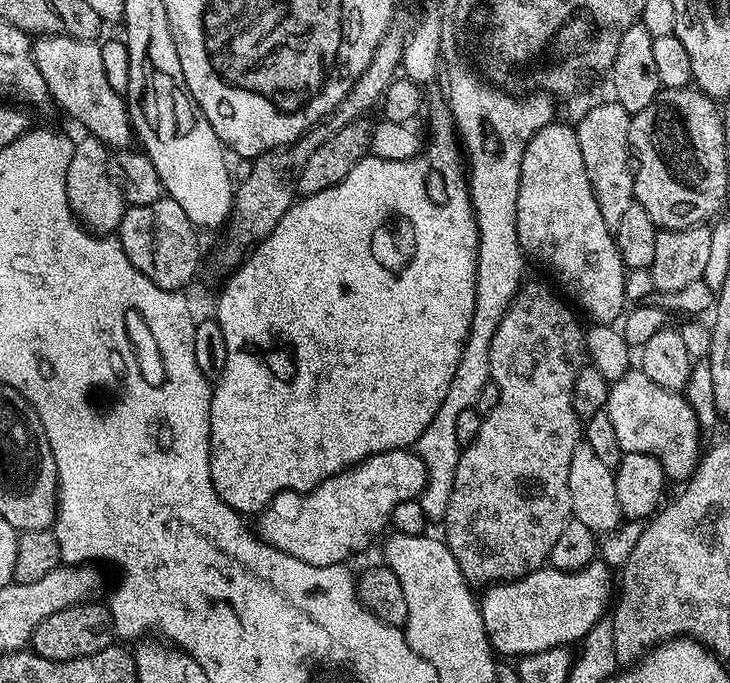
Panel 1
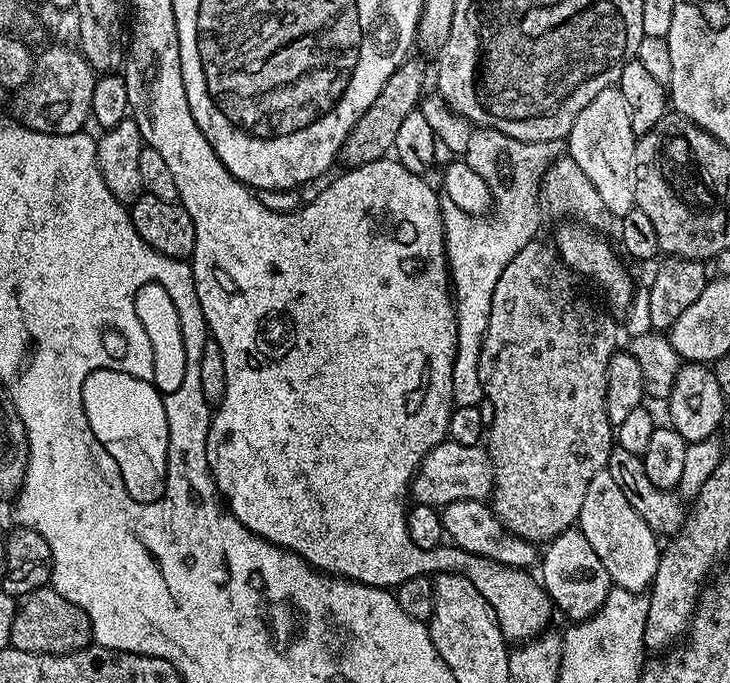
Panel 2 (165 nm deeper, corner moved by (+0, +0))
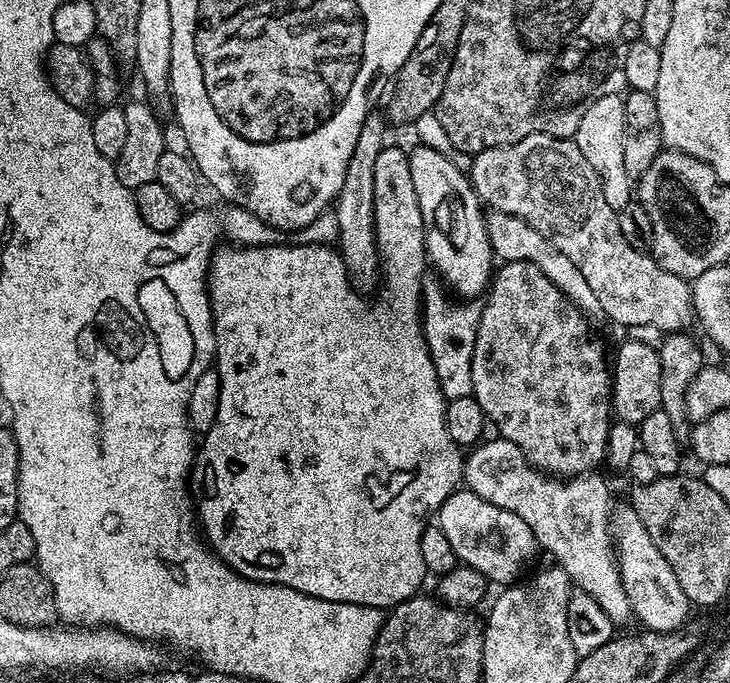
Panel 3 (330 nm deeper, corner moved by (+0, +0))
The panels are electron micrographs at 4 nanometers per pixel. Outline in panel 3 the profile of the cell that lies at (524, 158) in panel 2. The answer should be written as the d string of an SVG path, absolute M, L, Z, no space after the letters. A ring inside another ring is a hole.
M425 282L420 286L420 315L424 322L424 337L438 374L438 386L445 401L472 395L472 359L474 338L478 334L480 308L455 308L448 301L449 293L440 282Z

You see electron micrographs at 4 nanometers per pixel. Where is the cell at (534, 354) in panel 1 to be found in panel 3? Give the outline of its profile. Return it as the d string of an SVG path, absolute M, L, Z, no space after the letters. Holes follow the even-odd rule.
M504 262L495 269L487 289L488 301L480 308L480 321L478 322L478 334L474 338L474 358L472 359L472 395L475 396L478 406L482 406L484 415L491 421L495 421L501 430L503 439L514 442L522 450L522 454L545 474L551 474L557 478L570 476L583 476L591 473L604 460L604 451L608 448L608 416L613 415L610 397L612 395L612 374L610 360L604 357L604 348L592 337L588 329L589 321L576 305L564 296L562 290L542 274L538 266L530 262Z

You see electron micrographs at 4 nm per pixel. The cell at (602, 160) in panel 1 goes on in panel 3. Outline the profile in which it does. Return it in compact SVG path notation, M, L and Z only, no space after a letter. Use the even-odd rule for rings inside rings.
M607 96L595 100L586 114L582 114L582 122L578 122L574 137L578 150L582 150L582 158L594 166L594 174L598 174L602 182L602 194L615 212L620 212L622 206L631 204L634 200L634 177L626 174L626 162L622 155L622 134L625 130L624 96Z

